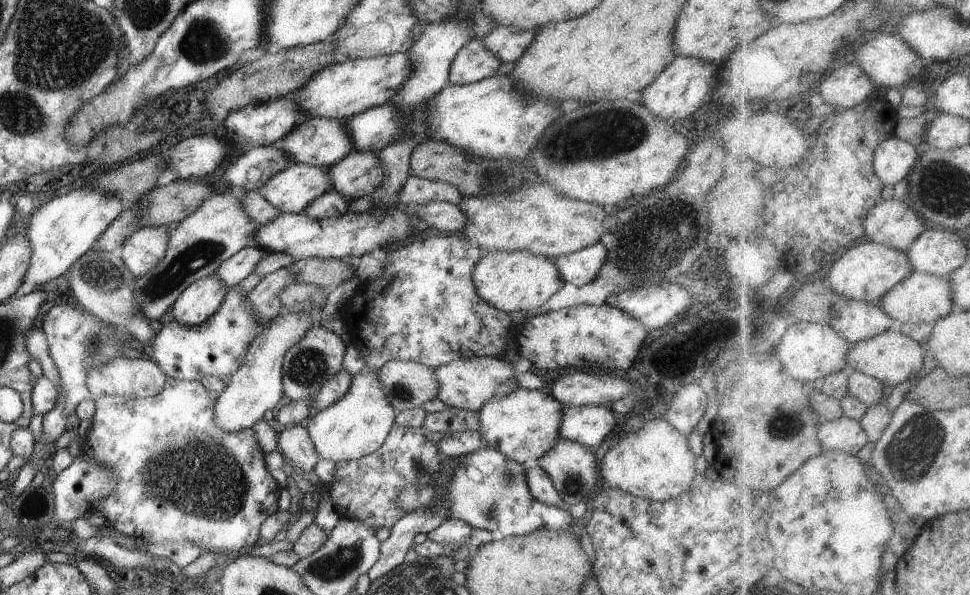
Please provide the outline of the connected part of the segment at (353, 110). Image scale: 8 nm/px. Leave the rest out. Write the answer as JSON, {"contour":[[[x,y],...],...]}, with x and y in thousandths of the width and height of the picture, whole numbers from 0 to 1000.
{"contour":[[[421,86],[374,99],[359,99],[333,114],[301,161],[320,197],[357,202],[380,182],[402,173],[403,165],[423,131],[425,119],[425,99]]]}

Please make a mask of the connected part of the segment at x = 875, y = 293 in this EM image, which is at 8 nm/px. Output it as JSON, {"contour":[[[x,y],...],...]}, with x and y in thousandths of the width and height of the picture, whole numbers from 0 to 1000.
{"contour":[[[895,403],[893,408],[882,410],[863,439],[853,479],[860,487],[862,499],[872,497],[908,513],[914,494],[942,457],[943,447],[934,422]]]}

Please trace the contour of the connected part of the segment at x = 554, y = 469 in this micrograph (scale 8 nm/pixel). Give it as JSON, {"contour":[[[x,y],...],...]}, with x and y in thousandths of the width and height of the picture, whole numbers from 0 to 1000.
{"contour":[[[579,733],[575,734],[571,753],[568,753],[554,775],[554,782],[560,787],[567,807],[569,807],[571,820],[573,820],[584,850],[596,847],[600,842],[605,844],[607,839],[612,837],[614,824],[621,812],[618,797],[618,778],[614,776],[612,760],[605,750],[582,738]]]}

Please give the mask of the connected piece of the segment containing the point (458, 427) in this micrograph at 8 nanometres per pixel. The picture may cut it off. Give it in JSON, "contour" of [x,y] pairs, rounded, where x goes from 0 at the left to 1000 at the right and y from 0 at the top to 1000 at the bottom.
{"contour":[[[461,684],[451,694],[440,694],[436,716],[440,726],[458,728],[474,726],[496,726],[494,692],[479,691],[468,684]]]}

